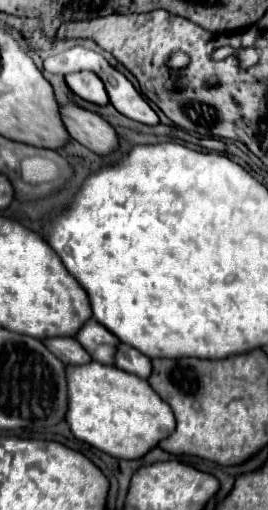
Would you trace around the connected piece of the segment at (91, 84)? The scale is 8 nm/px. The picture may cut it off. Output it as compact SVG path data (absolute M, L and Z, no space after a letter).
M94 72L68 74L66 76L66 84L82 100L88 100L88 102L98 104L98 106L106 106L108 104L108 94L104 90L104 84L102 84L102 80Z

